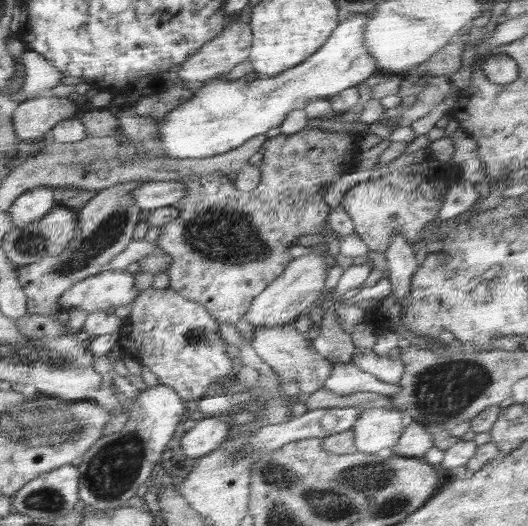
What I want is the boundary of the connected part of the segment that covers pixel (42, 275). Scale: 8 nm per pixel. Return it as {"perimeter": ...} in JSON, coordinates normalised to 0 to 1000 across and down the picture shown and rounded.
{"perimeter":[[[250,342],[188,363],[152,399],[152,441],[136,464],[125,466],[121,479],[30,510],[34,536],[51,567],[49,595],[85,601],[110,597],[117,559],[150,534],[193,517],[205,498],[250,460],[246,452],[261,424],[267,397],[254,388],[246,363],[273,348],[273,342]]]}

